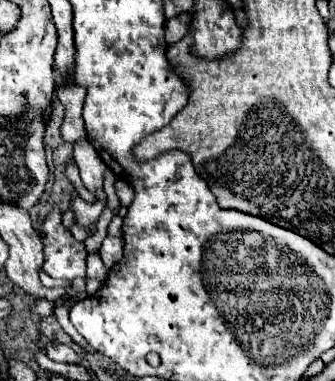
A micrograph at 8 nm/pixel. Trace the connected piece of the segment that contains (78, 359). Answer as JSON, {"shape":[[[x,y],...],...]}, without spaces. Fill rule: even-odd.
{"shape":[[[52,342],[52,350],[46,350],[48,358],[54,360],[54,362],[66,362],[66,364],[82,364],[82,356],[72,350],[70,346],[64,346],[64,344],[58,344],[58,342]]]}

